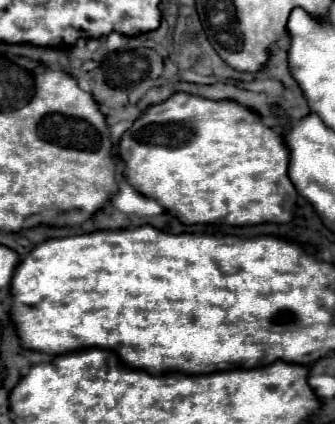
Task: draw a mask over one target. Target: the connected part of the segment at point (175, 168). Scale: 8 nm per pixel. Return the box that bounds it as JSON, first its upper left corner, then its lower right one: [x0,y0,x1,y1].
[118,93,298,225]

